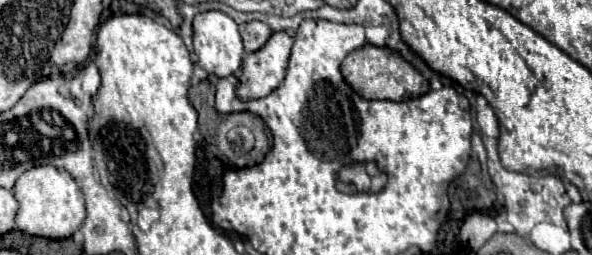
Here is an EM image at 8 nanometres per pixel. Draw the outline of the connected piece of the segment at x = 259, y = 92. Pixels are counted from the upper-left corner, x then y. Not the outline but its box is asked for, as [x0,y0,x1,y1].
[239,31,293,99]

